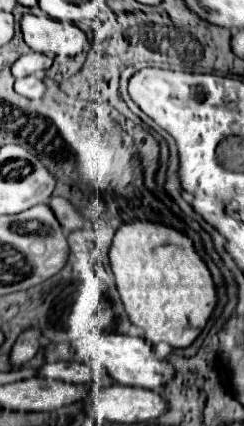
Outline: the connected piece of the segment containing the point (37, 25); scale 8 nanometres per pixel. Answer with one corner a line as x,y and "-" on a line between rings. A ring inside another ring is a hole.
23,16
21,30
27,46
47,56
75,56
85,46
85,34
77,26
69,24
69,28
65,28
47,16

